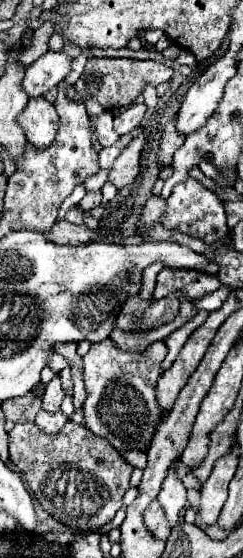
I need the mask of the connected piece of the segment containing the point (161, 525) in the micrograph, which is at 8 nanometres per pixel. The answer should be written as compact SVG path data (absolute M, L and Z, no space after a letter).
M153 500L147 510L143 512L143 520L145 520L145 526L149 530L149 534L153 538L159 538L159 540L165 540L171 532L171 528L167 528L167 520L163 516L163 508L157 500Z

